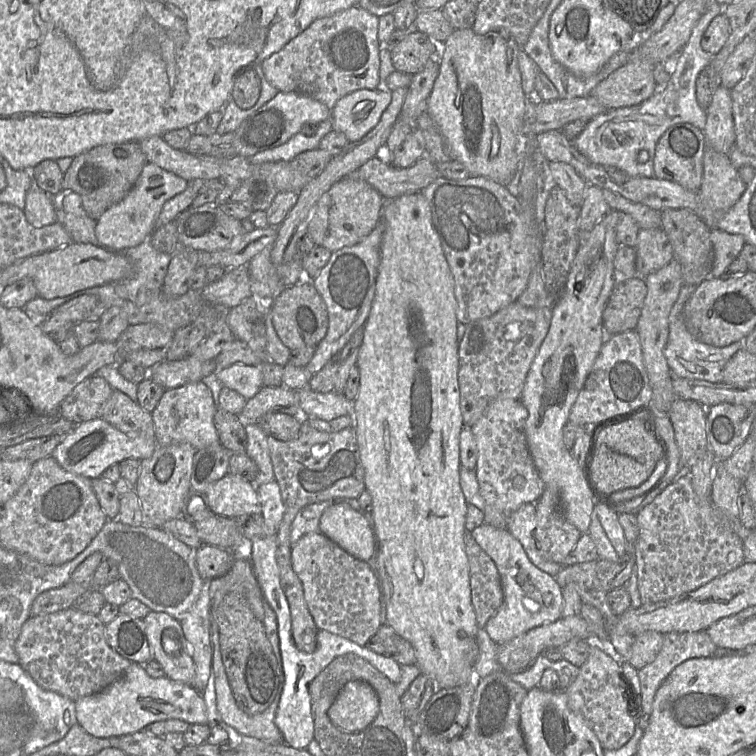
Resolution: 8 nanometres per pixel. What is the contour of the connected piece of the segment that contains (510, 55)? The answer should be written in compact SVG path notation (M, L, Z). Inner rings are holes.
M471 28L455 29L453 31L453 33L447 38L447 40L442 44L442 54L441 54L441 58L440 58L439 72L438 72L438 75L435 79L433 89L432 89L429 99L428 99L428 109L427 109L431 118L433 119L435 124L440 129L440 132L443 136L445 147L446 147L446 150L447 150L450 160L455 160L455 161L458 161L459 163L463 164L467 168L467 170L470 172L471 176L482 176L482 177L488 178L490 180L493 180L495 182L498 182L498 183L506 186L507 189L508 189L508 185L517 176L518 172L519 172L519 182L520 182L520 166L523 163L525 157L528 156L528 154L529 154L528 153L529 147L528 147L528 141L527 141L529 138L527 138L527 136L525 136L525 134L524 134L525 115L527 112L527 98L525 97L525 94L523 93L523 89L521 86L521 75L520 75L519 68L518 68L519 49L520 48L518 47L516 41L512 37L510 37L509 35L502 33L502 32L489 32L487 34L479 35L479 34L476 34L474 32L474 30Z

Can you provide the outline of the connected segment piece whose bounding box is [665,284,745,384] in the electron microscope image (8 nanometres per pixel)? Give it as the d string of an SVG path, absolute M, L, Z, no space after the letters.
M684 284L679 292L669 316L669 338L665 348L665 357L671 372L678 377L690 380L706 381L708 383L722 382L723 370L734 354L745 347L745 340L738 340L725 347L716 347L697 340L687 329L683 311L685 304L695 286Z

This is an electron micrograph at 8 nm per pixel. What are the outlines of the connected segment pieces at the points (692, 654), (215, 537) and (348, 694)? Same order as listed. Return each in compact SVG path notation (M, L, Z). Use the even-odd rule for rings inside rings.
M706 631L667 633L663 635L663 645L653 662L638 670L640 692L636 696L637 714L649 716L652 710L655 694L669 674L681 663L694 658L713 657L718 647L713 643Z
M215 514L193 522L203 543L211 544L231 552L236 557L251 560L250 539L247 539L235 519Z
M347 682L328 711L332 723L349 733L367 728L379 713L379 697L370 684Z

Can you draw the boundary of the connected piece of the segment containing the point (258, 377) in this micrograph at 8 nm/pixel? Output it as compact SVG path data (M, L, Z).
M233 364L218 370L222 386L235 390L246 400L253 398L263 387L261 367Z

